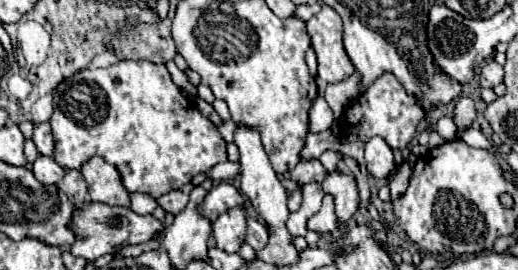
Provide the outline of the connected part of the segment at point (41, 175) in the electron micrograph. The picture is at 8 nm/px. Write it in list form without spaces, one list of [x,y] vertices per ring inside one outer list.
[[[38,156],[32,164],[32,172],[42,184],[58,184],[66,174],[66,170],[60,164],[56,164],[52,156]]]

